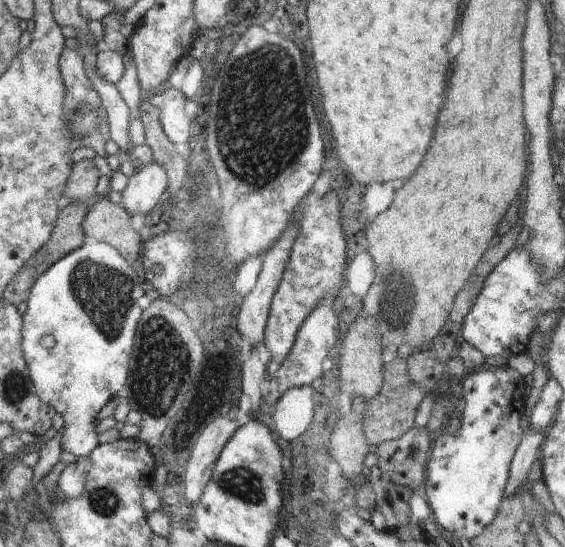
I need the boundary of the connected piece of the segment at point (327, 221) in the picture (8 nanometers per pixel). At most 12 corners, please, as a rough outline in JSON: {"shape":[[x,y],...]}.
{"shape":[[334,188],[304,195],[264,344],[281,364],[346,258]]}

